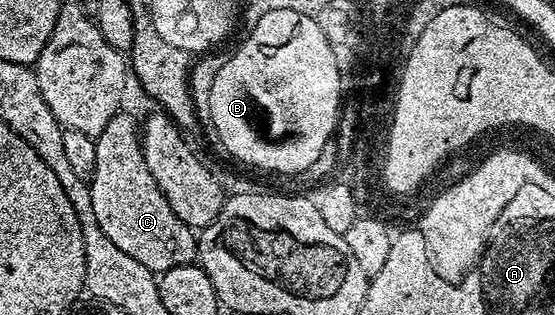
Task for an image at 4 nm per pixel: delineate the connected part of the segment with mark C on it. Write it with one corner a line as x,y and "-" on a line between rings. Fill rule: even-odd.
127,112
115,114
102,128
102,132
96,137
97,167
91,178
92,203
94,204
94,216
98,216
98,228
126,252
126,256
134,256
138,264
146,264
146,268
153,272
163,272
179,266
190,266
198,258
198,238
193,227
187,226
170,208
166,196
158,188
154,176
150,176
150,168
146,168
146,156
144,149
140,147
141,127

